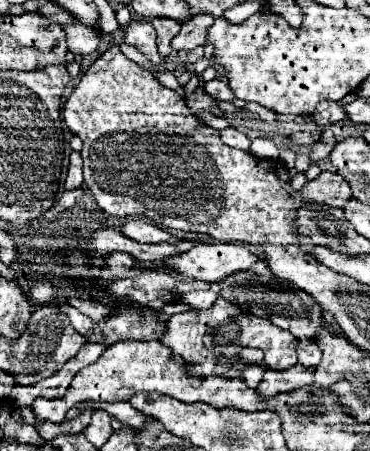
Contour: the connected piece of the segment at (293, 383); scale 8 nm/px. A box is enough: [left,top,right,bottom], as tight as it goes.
[255,363,313,399]

